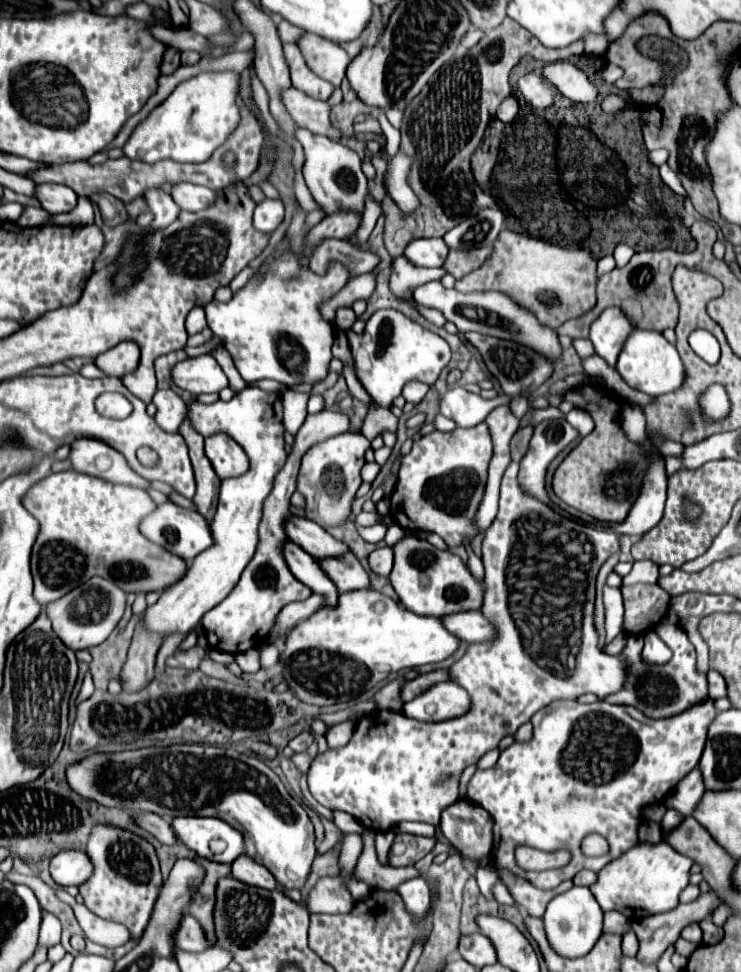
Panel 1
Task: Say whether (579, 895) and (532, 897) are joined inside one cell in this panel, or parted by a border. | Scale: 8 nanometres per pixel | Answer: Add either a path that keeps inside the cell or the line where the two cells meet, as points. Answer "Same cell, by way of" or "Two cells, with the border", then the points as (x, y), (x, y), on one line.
Two cells, with the border (542, 918), (549, 902), (555, 896), (569, 891), (574, 885)

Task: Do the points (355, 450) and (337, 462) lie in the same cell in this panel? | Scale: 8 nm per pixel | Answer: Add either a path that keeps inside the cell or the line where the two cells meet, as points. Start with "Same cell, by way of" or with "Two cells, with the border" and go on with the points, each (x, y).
Same cell, by way of (346, 453)

